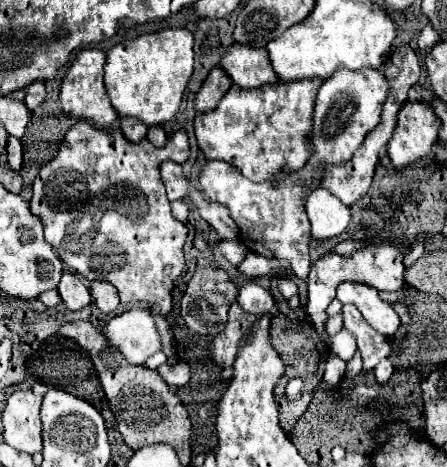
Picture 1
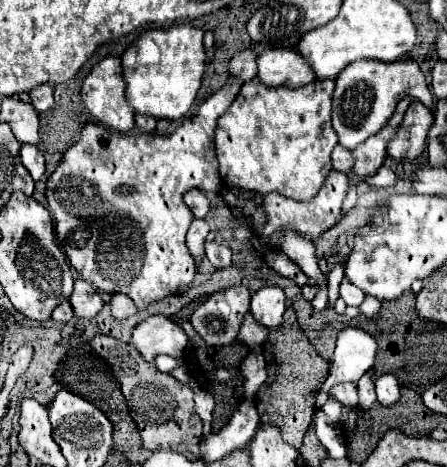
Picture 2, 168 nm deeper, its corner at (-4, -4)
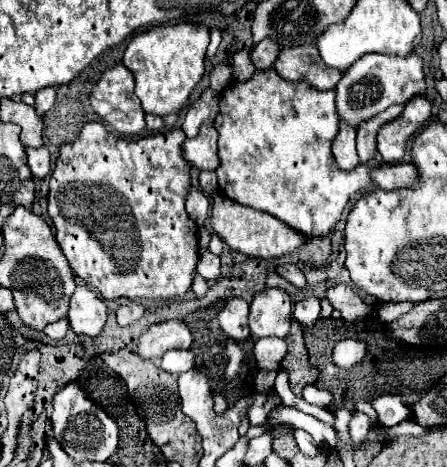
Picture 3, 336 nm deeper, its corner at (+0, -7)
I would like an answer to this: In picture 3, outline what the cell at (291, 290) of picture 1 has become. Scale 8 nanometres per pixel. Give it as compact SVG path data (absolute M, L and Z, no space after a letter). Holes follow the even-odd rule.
M284 263L284 265L278 265L276 267L276 273L280 275L280 277L284 277L286 281L290 281L292 285L296 285L296 287L306 287L306 279L304 279L304 273L296 267L296 265L292 265L292 263Z

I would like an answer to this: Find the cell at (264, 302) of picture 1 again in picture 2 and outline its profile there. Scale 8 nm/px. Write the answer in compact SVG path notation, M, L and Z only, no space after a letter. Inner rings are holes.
M264 286L252 296L250 314L256 322L264 324L268 330L282 326L282 316L286 312L286 296L278 286Z

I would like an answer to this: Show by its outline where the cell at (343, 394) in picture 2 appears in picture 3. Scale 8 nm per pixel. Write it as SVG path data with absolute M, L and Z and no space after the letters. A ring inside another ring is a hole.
M304 387L304 399L310 405L322 407L322 409L330 409L330 405L334 403L334 395L326 389L318 389L318 387Z

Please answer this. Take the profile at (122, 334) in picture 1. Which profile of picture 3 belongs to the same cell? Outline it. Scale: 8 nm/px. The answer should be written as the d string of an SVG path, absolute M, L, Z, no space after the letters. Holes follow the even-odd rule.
M164 321L150 325L138 339L138 355L160 359L170 349L188 349L192 345L190 329L184 321Z

